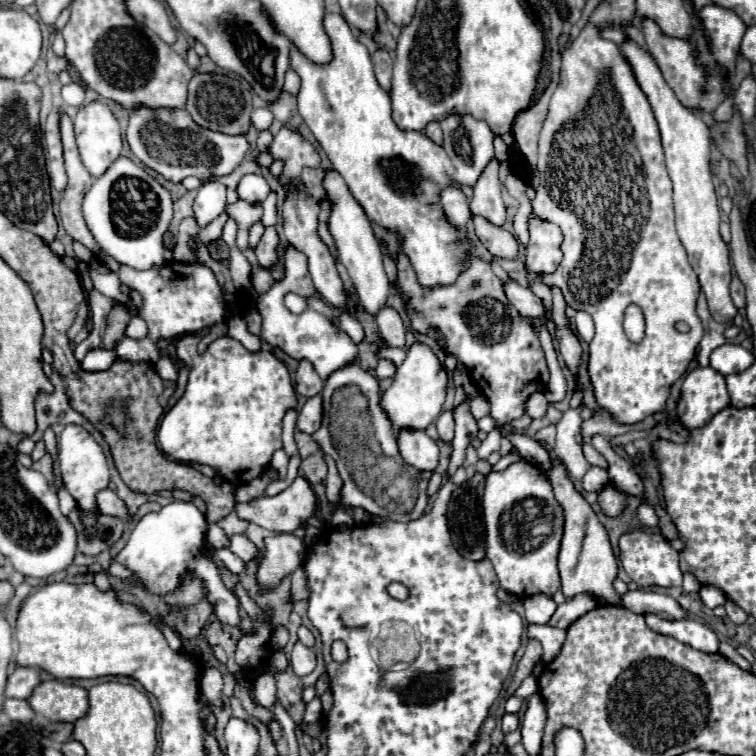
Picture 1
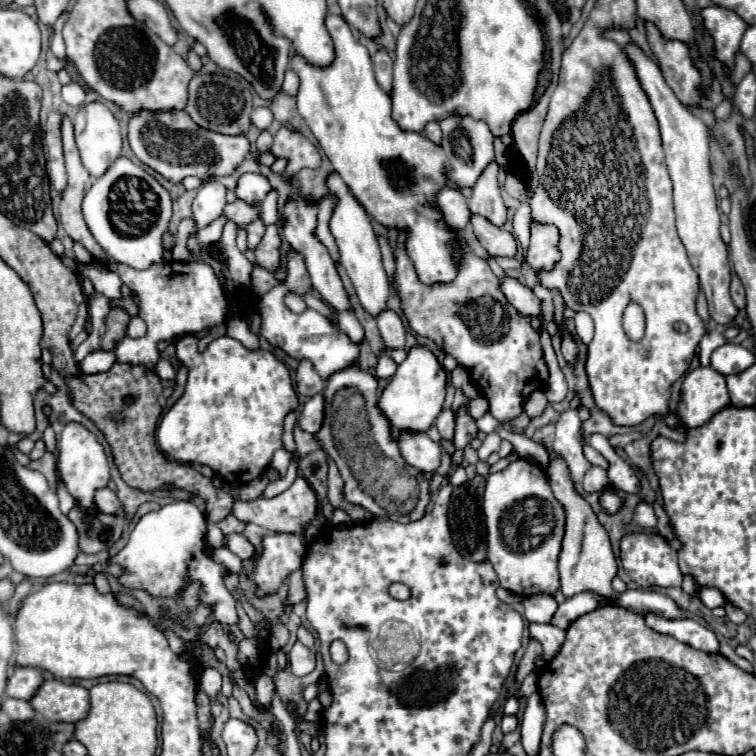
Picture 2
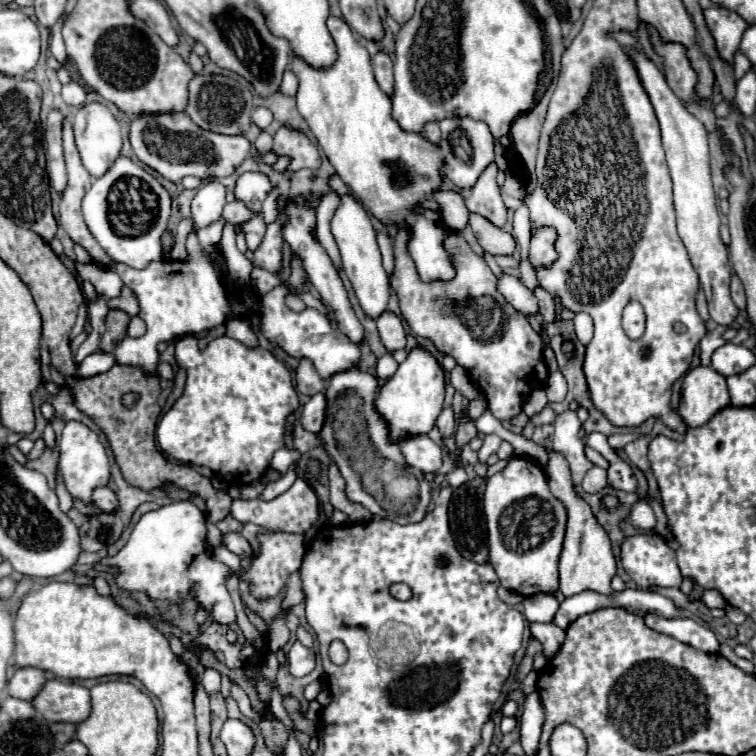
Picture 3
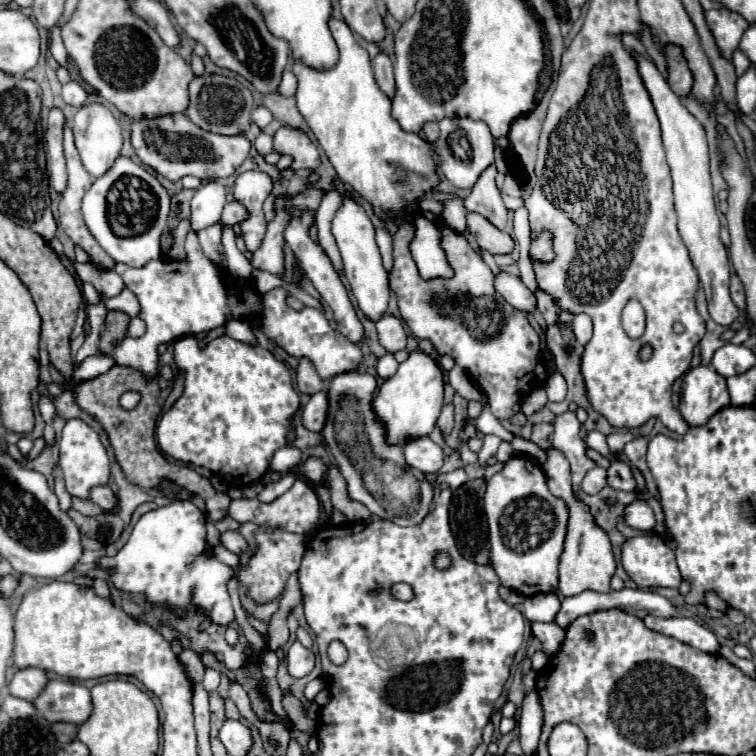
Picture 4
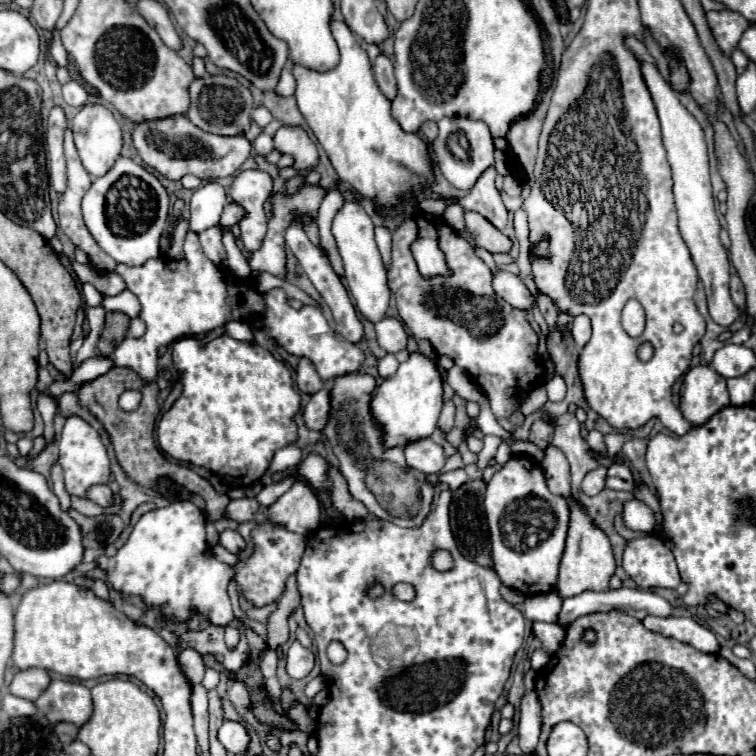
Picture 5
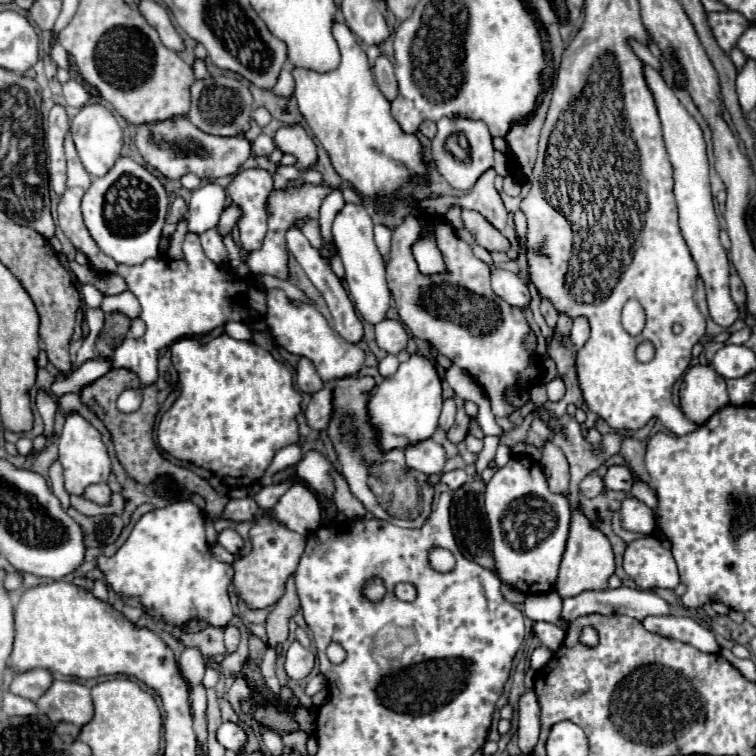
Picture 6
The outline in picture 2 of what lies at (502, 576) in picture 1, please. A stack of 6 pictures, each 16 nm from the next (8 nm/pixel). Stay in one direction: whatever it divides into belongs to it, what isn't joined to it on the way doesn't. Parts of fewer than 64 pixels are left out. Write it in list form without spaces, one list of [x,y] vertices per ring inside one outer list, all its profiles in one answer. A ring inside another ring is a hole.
[[[518,460],[512,462],[506,470],[490,474],[486,478],[486,492],[484,492],[484,516],[486,516],[488,560],[492,562],[498,574],[500,586],[522,598],[534,594],[554,594],[560,582],[556,562],[564,534],[564,508],[554,498],[544,470],[528,460]]]

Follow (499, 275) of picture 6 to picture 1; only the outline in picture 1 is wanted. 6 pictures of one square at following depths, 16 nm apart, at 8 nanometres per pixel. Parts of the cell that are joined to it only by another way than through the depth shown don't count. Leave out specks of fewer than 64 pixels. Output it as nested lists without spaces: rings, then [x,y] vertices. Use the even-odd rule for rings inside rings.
[[[514,280],[506,282],[504,284],[504,290],[506,290],[506,296],[508,300],[512,302],[512,306],[524,316],[524,318],[530,318],[530,320],[546,320],[546,312],[544,312],[544,306],[542,306],[542,300],[538,296],[532,294],[530,288],[522,288],[520,284],[516,284]]]

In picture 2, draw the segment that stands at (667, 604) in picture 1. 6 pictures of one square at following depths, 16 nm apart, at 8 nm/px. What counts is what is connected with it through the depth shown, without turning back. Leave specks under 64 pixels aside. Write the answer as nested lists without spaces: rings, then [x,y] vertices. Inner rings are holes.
[[[626,590],[624,594],[618,594],[616,604],[634,614],[656,614],[668,620],[684,618],[682,608],[670,596],[654,590]]]

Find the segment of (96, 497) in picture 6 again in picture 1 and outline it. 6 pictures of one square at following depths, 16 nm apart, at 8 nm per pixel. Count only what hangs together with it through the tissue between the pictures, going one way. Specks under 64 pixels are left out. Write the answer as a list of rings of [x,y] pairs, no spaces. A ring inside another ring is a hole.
[[[102,490],[98,494],[98,506],[100,506],[100,512],[102,514],[108,514],[108,516],[116,516],[116,518],[122,518],[124,522],[130,522],[130,512],[128,512],[128,506],[122,498],[118,498],[116,492],[112,490]]]

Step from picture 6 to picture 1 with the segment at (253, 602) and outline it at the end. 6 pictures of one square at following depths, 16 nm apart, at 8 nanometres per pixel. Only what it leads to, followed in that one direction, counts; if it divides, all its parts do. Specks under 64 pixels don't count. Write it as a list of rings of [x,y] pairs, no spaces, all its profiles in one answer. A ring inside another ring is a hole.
[[[278,534],[266,538],[266,550],[262,554],[258,582],[276,586],[286,574],[294,572],[300,566],[300,552],[304,550],[304,542],[294,534]]]

